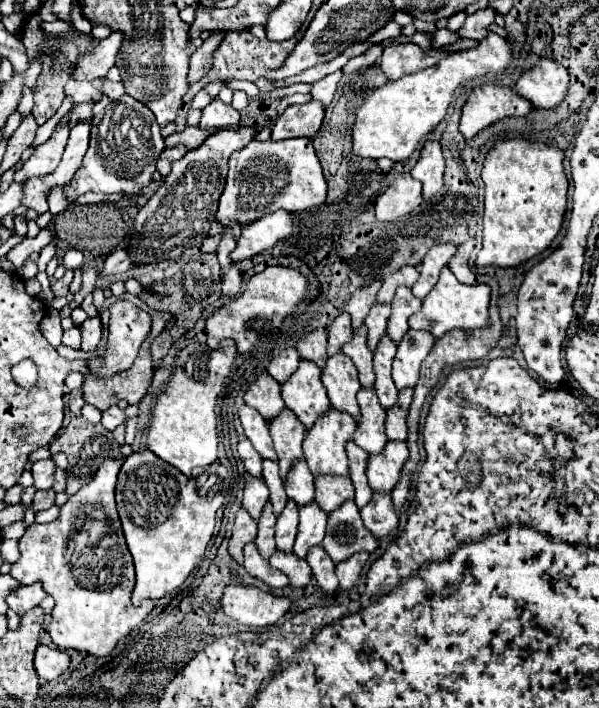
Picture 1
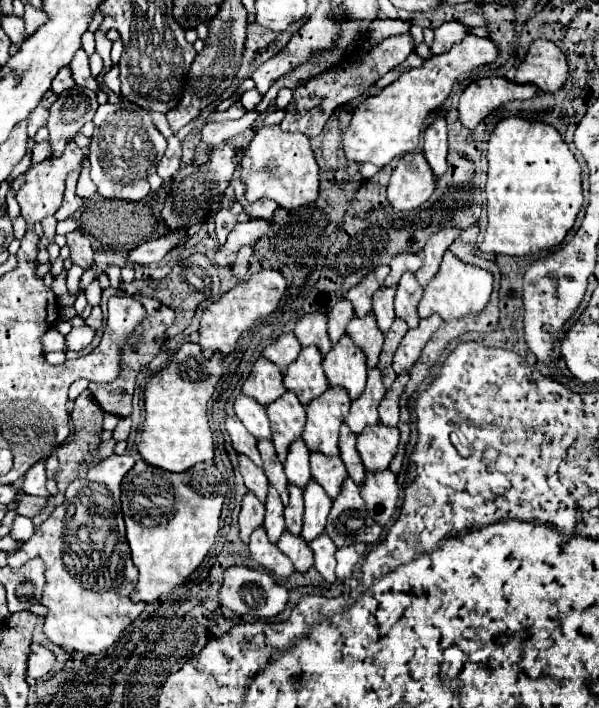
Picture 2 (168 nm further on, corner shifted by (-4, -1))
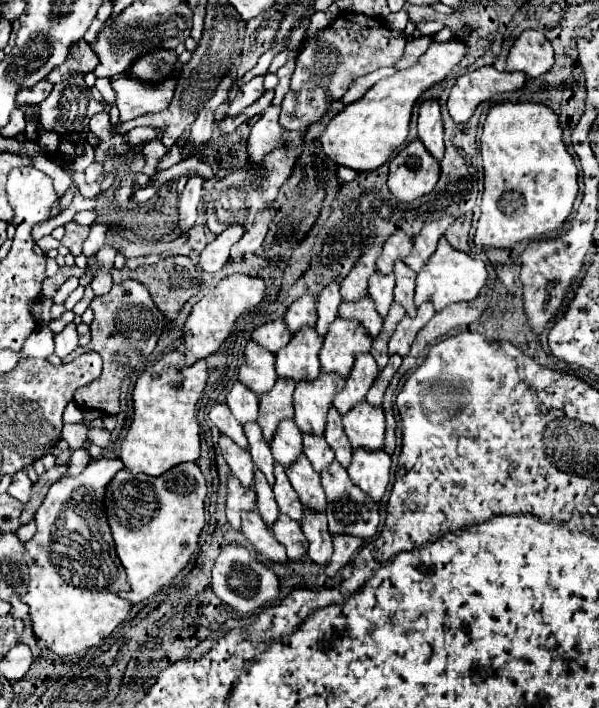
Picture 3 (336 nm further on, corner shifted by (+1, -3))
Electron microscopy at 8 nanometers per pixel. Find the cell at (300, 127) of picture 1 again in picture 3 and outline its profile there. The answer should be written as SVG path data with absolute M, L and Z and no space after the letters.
M347 13L337 17L329 27L317 31L307 43L303 43L303 49L297 55L297 67L291 77L291 89L285 95L281 103L281 127L289 131L307 131L311 123L317 123L329 109L329 105L337 99L343 97L347 87L361 75L373 73L379 67L393 67L395 61L403 55L403 45L405 45L405 33L403 31L393 31L389 29L381 19L367 17L363 13Z

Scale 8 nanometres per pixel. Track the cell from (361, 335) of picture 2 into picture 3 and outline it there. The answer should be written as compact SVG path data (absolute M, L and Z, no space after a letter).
M365 295L359 301L351 301L351 303L343 301L341 307L339 307L339 317L361 321L361 325L365 325L373 337L377 337L377 333L379 333L379 329L383 325L383 319L377 313L375 303L371 301L369 295Z

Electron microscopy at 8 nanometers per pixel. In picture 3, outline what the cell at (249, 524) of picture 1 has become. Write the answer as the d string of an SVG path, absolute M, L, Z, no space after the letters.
M231 473L227 477L227 519L233 529L241 529L241 513L255 509L255 489L243 487Z

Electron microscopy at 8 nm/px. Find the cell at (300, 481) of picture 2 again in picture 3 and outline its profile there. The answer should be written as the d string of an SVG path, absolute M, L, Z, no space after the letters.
M283 419L279 423L275 437L271 439L271 451L273 451L273 457L285 467L291 461L295 461L295 457L303 451L301 431L299 431L299 427L295 425L293 419Z

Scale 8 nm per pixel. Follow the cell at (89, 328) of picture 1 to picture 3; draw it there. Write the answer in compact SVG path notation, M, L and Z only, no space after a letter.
M71 323L59 335L55 335L55 355L63 359L75 349L77 349L77 331L75 325Z

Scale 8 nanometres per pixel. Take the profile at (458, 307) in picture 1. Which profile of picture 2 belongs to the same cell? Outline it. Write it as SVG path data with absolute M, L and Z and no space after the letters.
M446 251L436 279L432 279L428 287L424 287L424 295L418 305L418 315L430 317L438 313L444 321L450 321L450 319L458 319L470 313L480 313L486 307L490 293L492 293L492 273L490 271L462 263L450 251Z

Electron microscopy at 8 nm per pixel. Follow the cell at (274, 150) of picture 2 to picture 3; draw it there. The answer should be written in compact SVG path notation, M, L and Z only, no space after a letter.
M269 105L267 111L261 115L261 119L253 125L251 137L247 143L249 149L249 161L253 165L259 165L259 161L275 147L279 145L279 137L283 133L283 127L279 125L279 113L281 107Z

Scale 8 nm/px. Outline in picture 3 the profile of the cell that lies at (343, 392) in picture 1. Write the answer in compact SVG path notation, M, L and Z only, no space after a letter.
M337 317L323 341L323 347L319 351L319 361L323 371L333 371L341 373L347 377L351 371L351 365L355 361L355 353L369 351L373 343L373 337L369 335L367 329L359 321L349 321Z

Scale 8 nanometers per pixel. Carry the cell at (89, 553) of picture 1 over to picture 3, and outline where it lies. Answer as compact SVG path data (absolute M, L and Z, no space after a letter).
M93 459L81 475L63 477L53 483L35 515L37 533L31 541L25 543L23 559L29 567L31 579L27 585L27 595L23 595L21 601L29 605L33 633L55 655L79 653L99 645L105 637L111 635L111 631L127 617L131 609L131 603L119 597L119 591L129 589L129 583L125 569L117 559L115 543L107 525L107 517L103 513L103 493L117 469L123 469L123 463L119 459Z

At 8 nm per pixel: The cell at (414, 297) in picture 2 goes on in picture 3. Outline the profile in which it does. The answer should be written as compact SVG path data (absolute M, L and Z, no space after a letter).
M395 261L393 273L397 277L395 285L395 301L405 307L407 315L415 317L417 307L413 303L413 289L415 289L415 271L411 271L403 261Z

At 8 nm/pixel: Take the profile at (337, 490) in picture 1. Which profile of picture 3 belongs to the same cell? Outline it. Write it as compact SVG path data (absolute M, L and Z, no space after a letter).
M313 433L303 435L303 453L307 455L315 471L323 471L335 459L335 453L329 449L327 441L321 435Z

